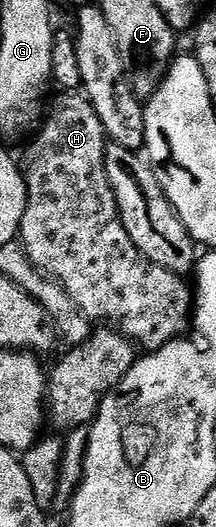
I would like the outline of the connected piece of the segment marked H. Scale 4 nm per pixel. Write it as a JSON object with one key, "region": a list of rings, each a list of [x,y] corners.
{"region":[[[58,93],[58,96],[53,99],[54,96],[49,100],[48,110],[45,112],[36,134],[25,144],[27,147],[22,159],[20,155],[22,180],[26,182],[26,208],[24,209],[20,232],[21,247],[37,271],[42,272],[66,291],[68,297],[75,303],[80,315],[86,316],[88,320],[95,324],[98,322],[98,325],[105,325],[107,328],[119,331],[121,335],[126,336],[131,343],[137,345],[143,352],[153,353],[169,348],[190,327],[191,288],[190,291],[186,288],[187,280],[183,276],[173,275],[168,269],[156,265],[151,259],[141,255],[136,249],[136,245],[132,245],[132,237],[128,237],[128,229],[124,229],[122,218],[118,216],[118,206],[116,205],[116,197],[112,193],[112,185],[108,185],[108,169],[104,165],[108,142],[106,130],[104,125],[100,125],[100,117],[96,117],[96,109],[92,106],[90,100],[82,93]]]}

